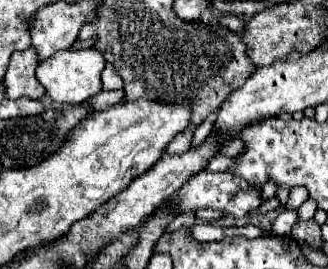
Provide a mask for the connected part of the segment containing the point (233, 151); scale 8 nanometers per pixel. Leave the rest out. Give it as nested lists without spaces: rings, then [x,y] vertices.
[[[231,139],[225,141],[220,147],[220,155],[235,158],[244,150],[244,142],[241,139]]]

